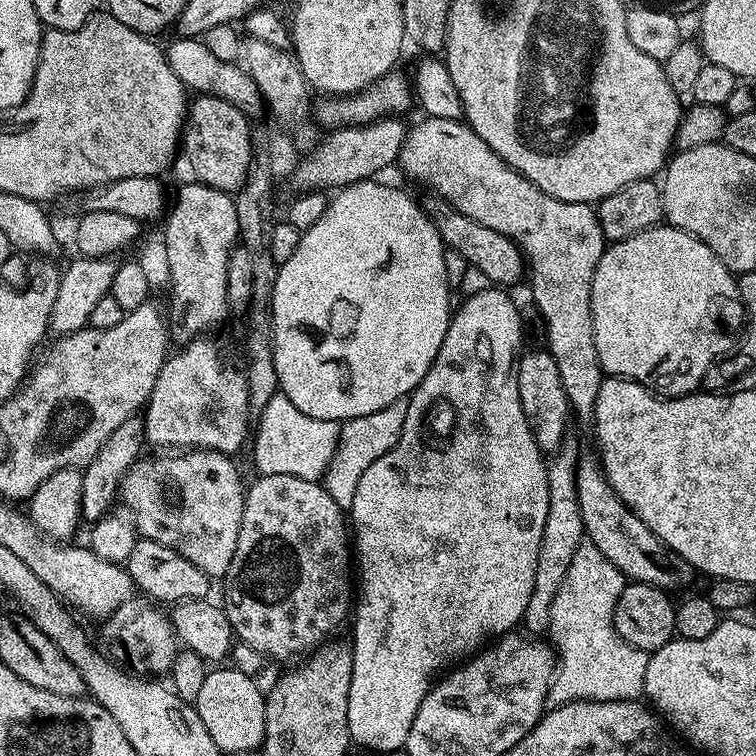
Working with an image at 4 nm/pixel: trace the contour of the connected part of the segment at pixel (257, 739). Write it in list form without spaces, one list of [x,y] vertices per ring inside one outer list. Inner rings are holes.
[[[225,666],[211,669],[202,682],[202,690],[194,702],[198,718],[202,718],[202,726],[214,738],[214,746],[218,746],[221,753],[252,752],[261,747],[266,730],[266,714],[264,713],[265,693],[258,690],[258,686],[246,674],[238,669]]]

